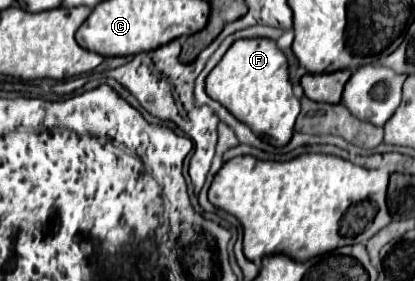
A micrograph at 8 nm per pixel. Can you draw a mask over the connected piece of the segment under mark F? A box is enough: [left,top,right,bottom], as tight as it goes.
[205,39,299,147]

